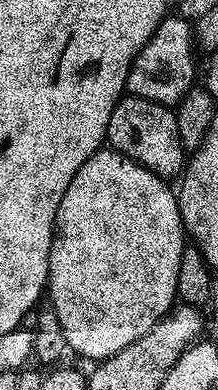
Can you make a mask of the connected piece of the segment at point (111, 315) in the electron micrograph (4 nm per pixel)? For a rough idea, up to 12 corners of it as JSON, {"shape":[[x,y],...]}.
{"shape":[[104,147],[55,216],[68,350],[117,355],[171,312],[185,248],[164,178]]}

